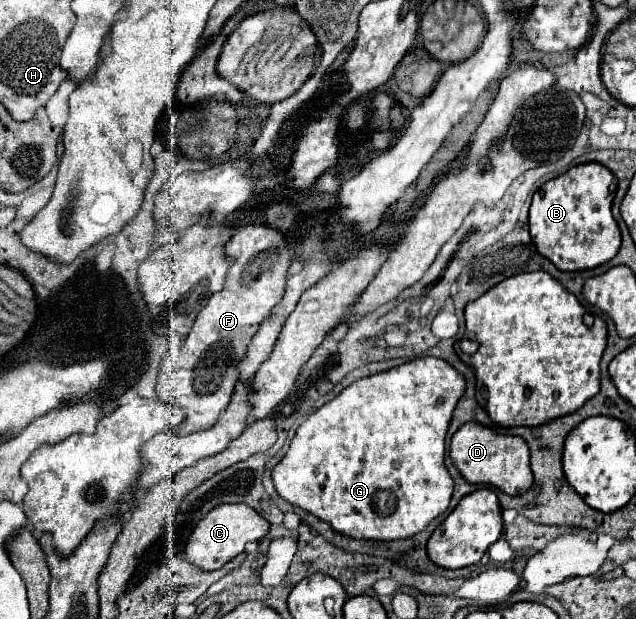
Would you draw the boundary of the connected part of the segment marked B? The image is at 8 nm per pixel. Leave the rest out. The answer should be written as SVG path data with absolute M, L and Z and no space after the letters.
M584 163L570 167L564 175L558 175L544 183L530 205L530 235L538 251L548 257L560 271L584 271L594 269L610 261L620 249L620 229L612 217L612 201L616 195L616 177L608 167L600 163Z

